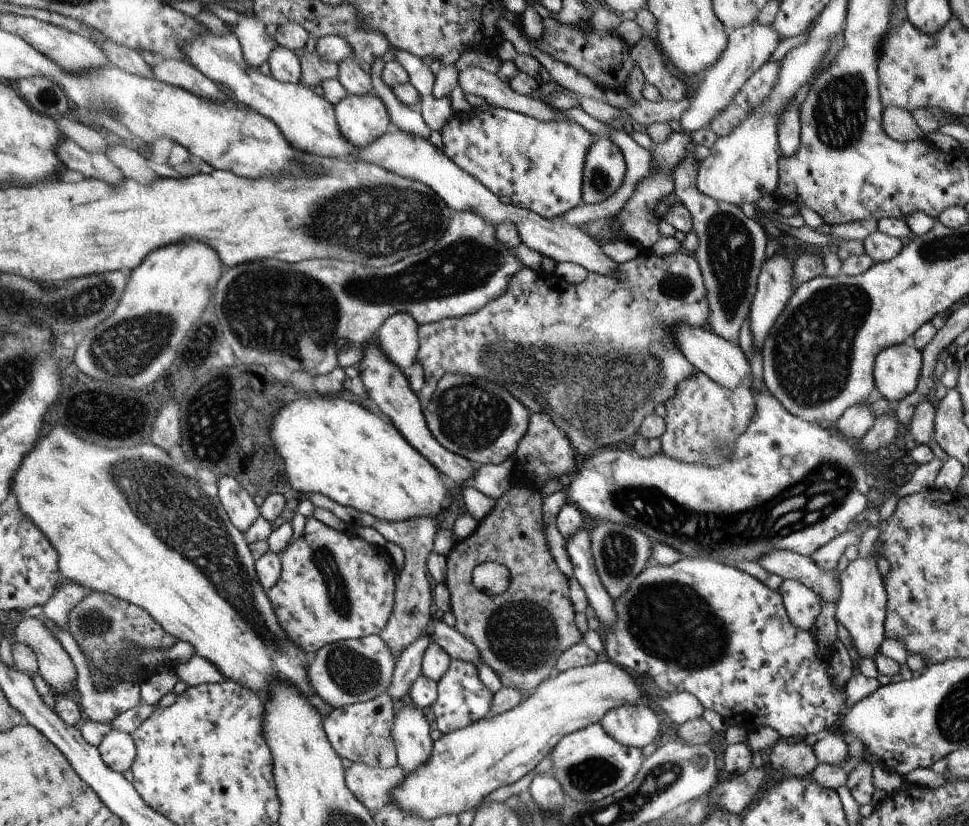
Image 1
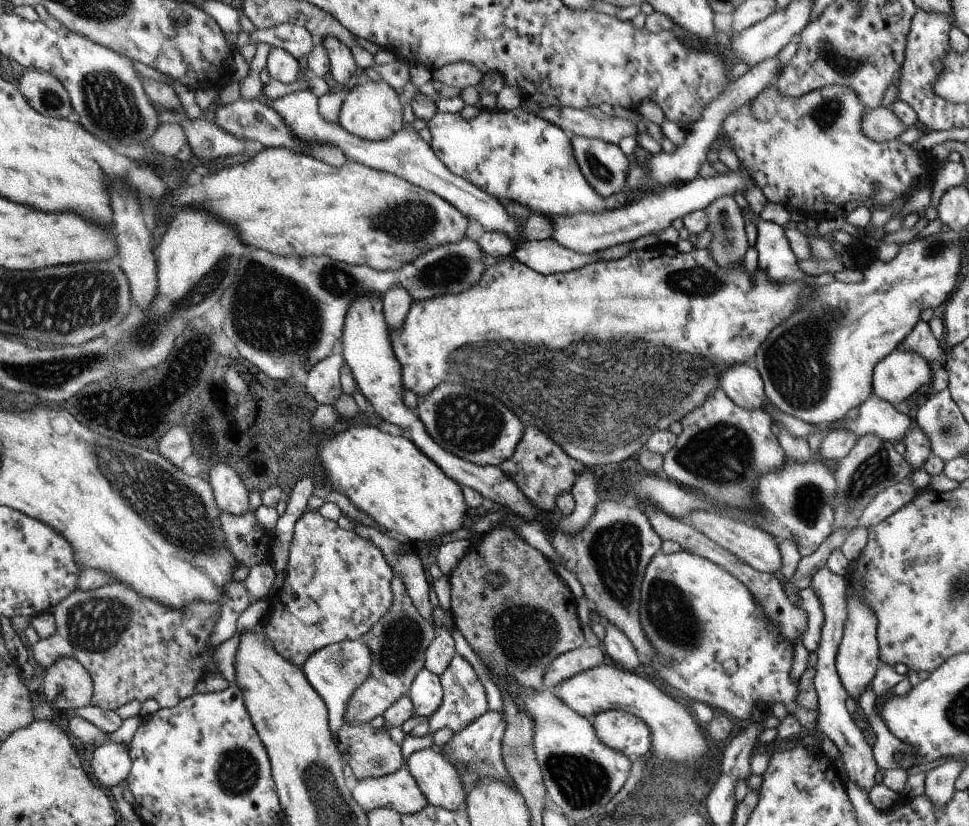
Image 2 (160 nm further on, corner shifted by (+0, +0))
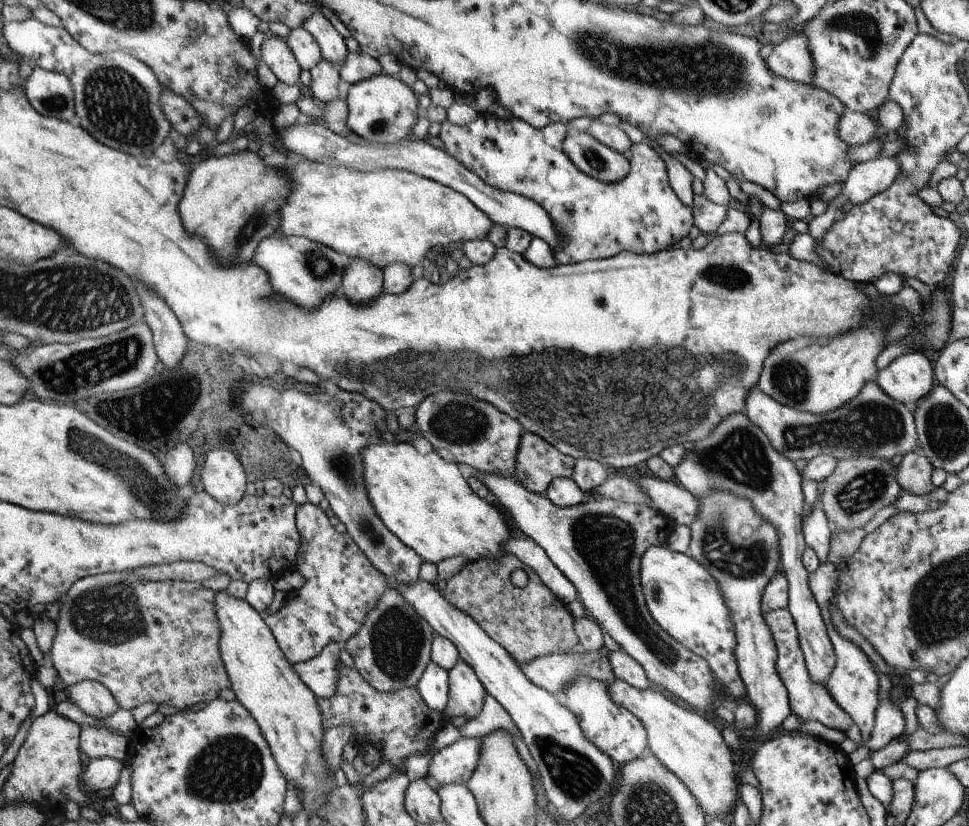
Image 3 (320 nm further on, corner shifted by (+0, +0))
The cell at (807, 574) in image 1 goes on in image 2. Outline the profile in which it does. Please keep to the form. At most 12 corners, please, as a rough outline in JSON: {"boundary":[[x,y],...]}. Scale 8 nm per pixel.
{"boundary":[[716,511],[687,522],[754,570],[779,575],[778,540]]}

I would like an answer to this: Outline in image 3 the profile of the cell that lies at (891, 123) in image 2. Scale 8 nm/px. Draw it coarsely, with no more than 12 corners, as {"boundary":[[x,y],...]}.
{"boundary":[[846,107],[837,133],[849,147],[883,132],[873,114]]}

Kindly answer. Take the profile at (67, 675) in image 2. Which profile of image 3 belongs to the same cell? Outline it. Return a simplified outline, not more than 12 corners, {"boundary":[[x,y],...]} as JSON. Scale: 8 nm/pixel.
{"boundary":[[96,681],[66,688],[70,702],[103,721],[122,709]]}

